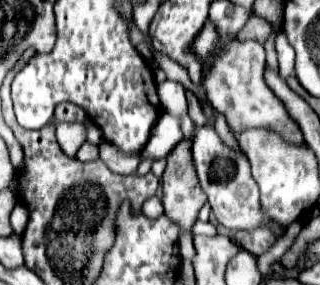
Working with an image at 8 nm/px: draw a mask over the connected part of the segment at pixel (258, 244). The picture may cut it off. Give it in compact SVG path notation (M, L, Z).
M263 226L251 231L238 230L233 238L241 248L253 252L255 256L261 256L277 240L271 230Z

